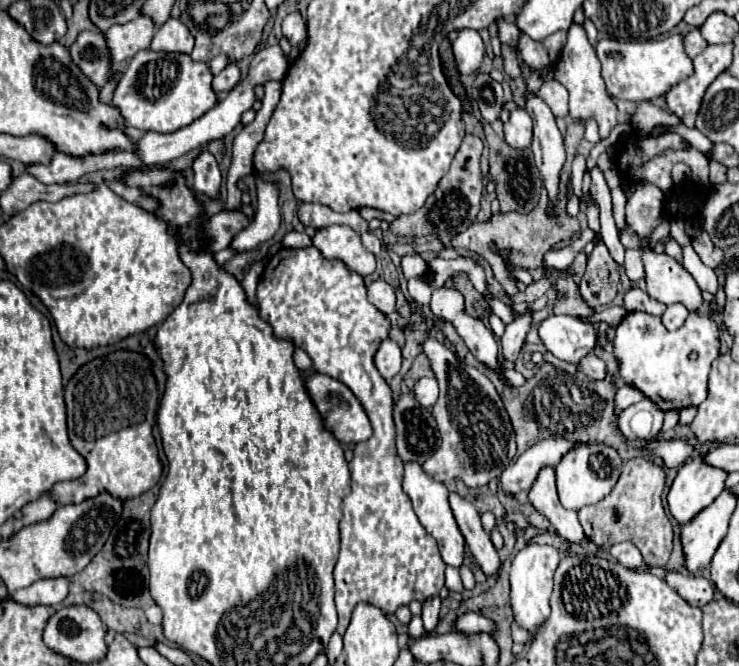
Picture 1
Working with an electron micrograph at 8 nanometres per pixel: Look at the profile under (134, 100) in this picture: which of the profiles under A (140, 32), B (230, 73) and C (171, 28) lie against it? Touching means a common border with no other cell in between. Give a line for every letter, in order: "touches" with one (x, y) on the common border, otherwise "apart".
A: touches (135, 54)
B: touches (212, 85)
C: touches (168, 51)

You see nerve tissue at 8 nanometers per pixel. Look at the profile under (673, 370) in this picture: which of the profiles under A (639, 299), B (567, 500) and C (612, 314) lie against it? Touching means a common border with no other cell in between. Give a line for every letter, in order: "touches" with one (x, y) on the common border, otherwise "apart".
A: touches (644, 312)
B: apart
C: touches (622, 319)

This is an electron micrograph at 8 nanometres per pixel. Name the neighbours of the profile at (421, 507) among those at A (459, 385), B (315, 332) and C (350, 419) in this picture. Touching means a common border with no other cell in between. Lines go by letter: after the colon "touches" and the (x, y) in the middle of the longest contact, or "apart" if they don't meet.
A: touches (432, 477)
B: touches (418, 517)
C: apart

